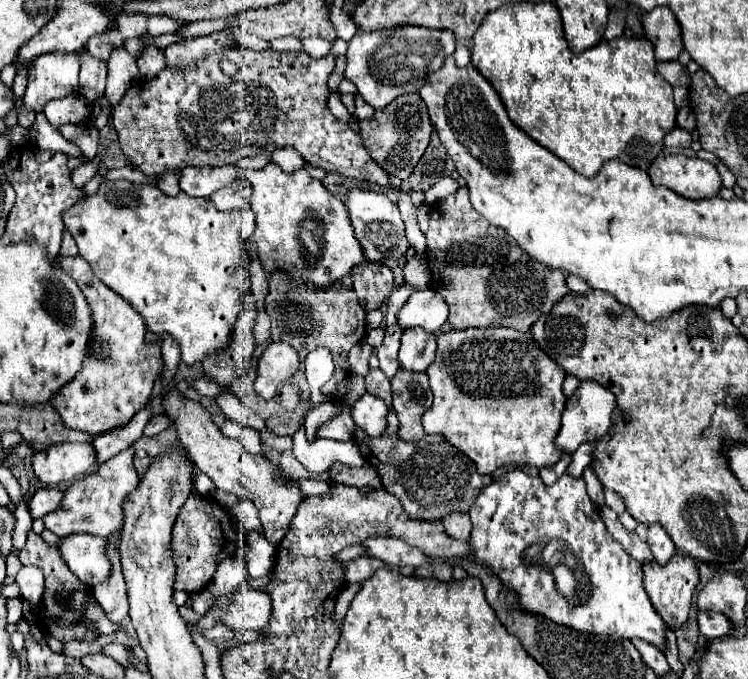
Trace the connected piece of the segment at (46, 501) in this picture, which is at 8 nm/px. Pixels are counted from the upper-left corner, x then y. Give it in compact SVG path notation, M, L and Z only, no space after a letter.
M37 489L37 493L33 495L31 503L29 503L29 513L33 519L41 519L43 515L51 513L53 509L57 509L57 505L61 503L61 491L59 489Z

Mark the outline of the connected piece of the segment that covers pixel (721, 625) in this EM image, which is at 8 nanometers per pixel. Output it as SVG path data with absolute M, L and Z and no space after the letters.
M699 611L697 625L705 639L721 639L731 633L731 623L715 611Z

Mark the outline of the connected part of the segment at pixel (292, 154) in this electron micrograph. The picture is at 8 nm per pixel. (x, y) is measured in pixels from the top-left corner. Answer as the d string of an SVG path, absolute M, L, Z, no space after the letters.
M292 147L277 148L271 155L271 161L277 163L285 173L291 173L295 169L301 169L305 165L303 157Z

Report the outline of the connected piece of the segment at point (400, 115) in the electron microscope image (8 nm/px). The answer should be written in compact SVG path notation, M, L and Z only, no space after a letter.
M405 93L393 99L385 109L377 109L371 119L359 121L359 129L361 129L361 141L369 151L371 159L377 165L381 165L385 173L399 177L403 181L413 173L433 133L433 125L427 115L427 105L419 97L419 93Z

